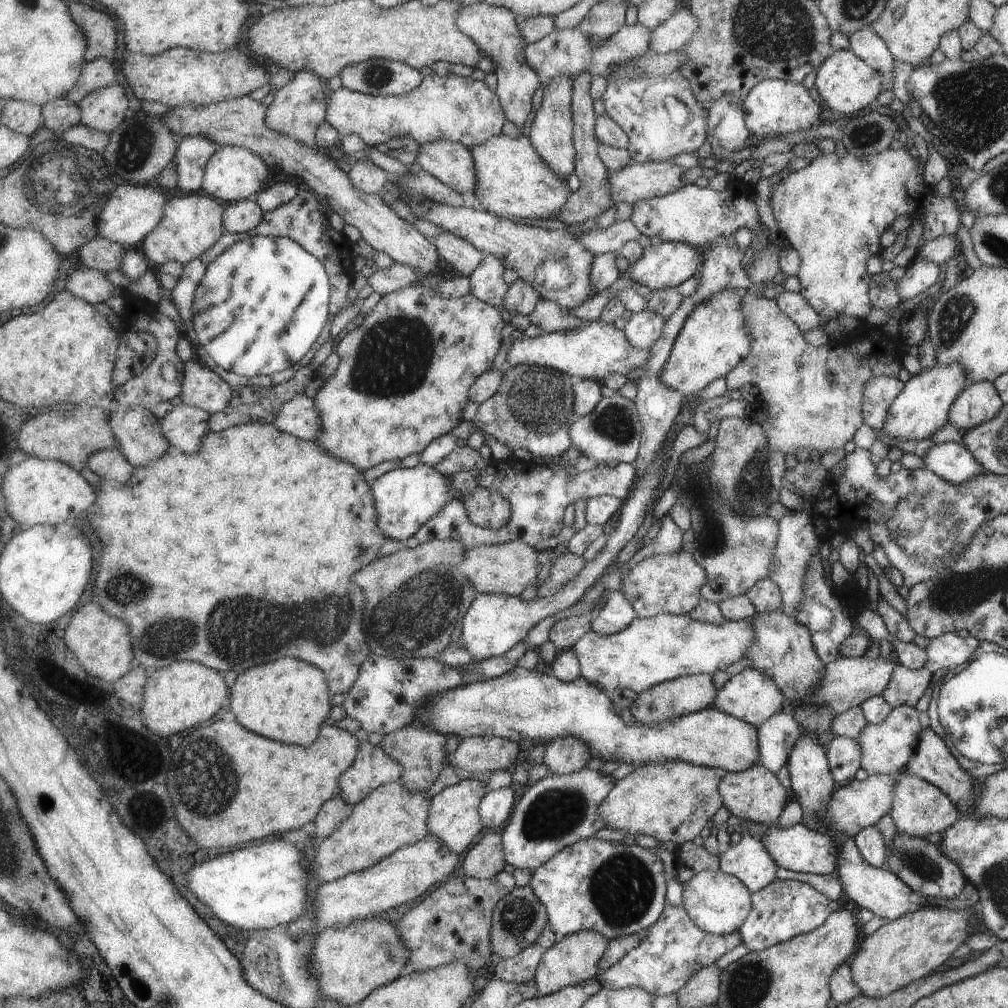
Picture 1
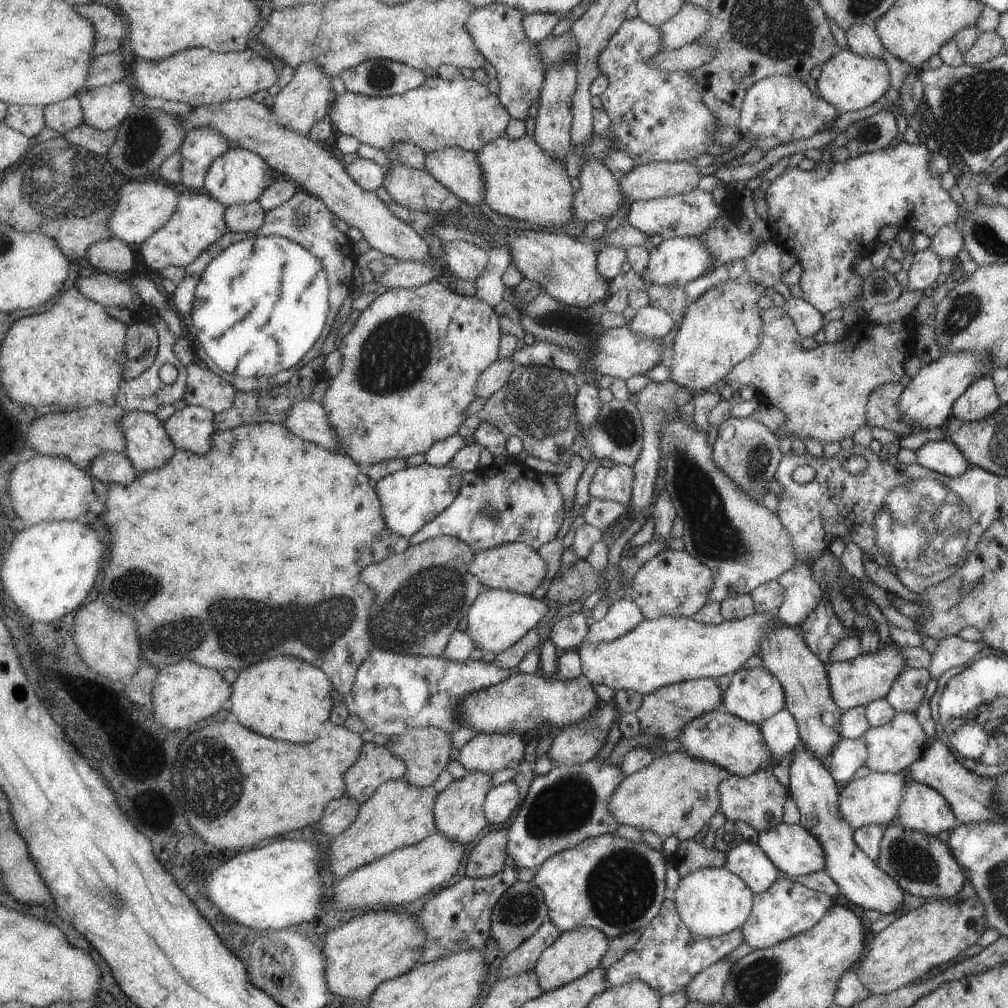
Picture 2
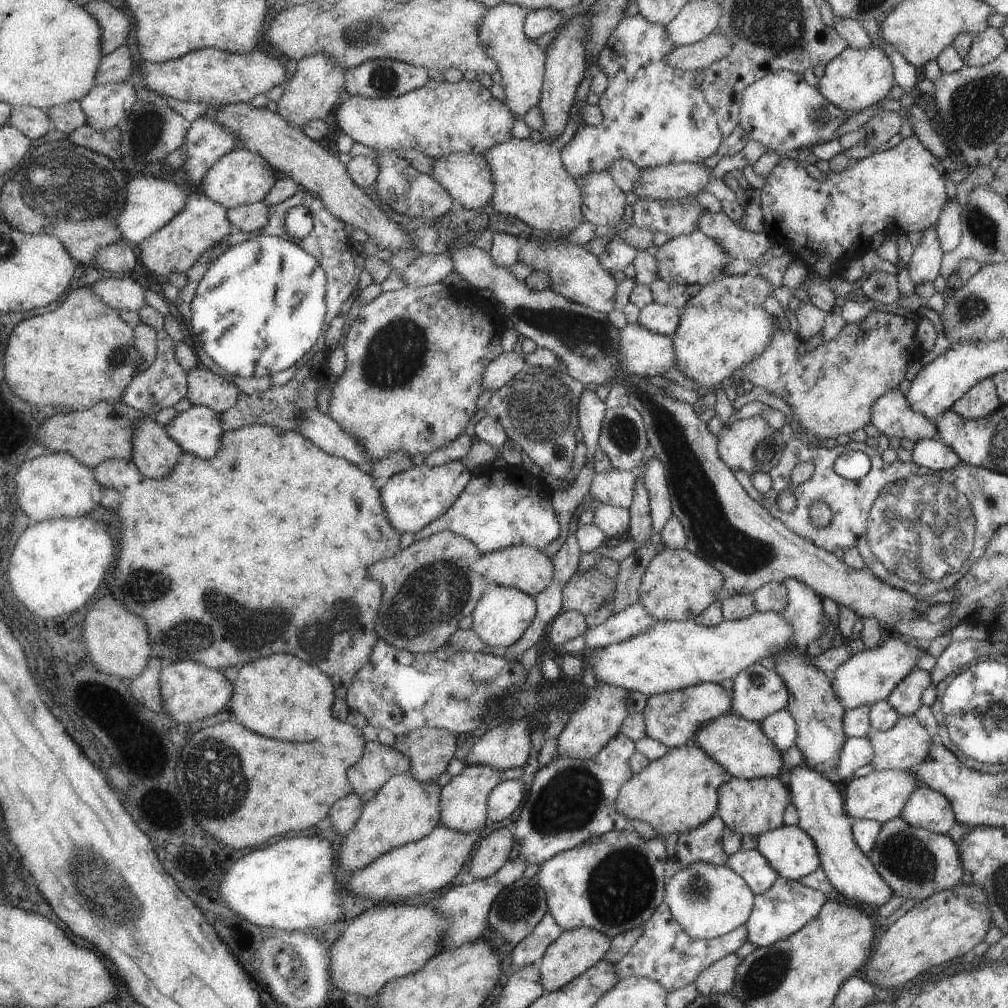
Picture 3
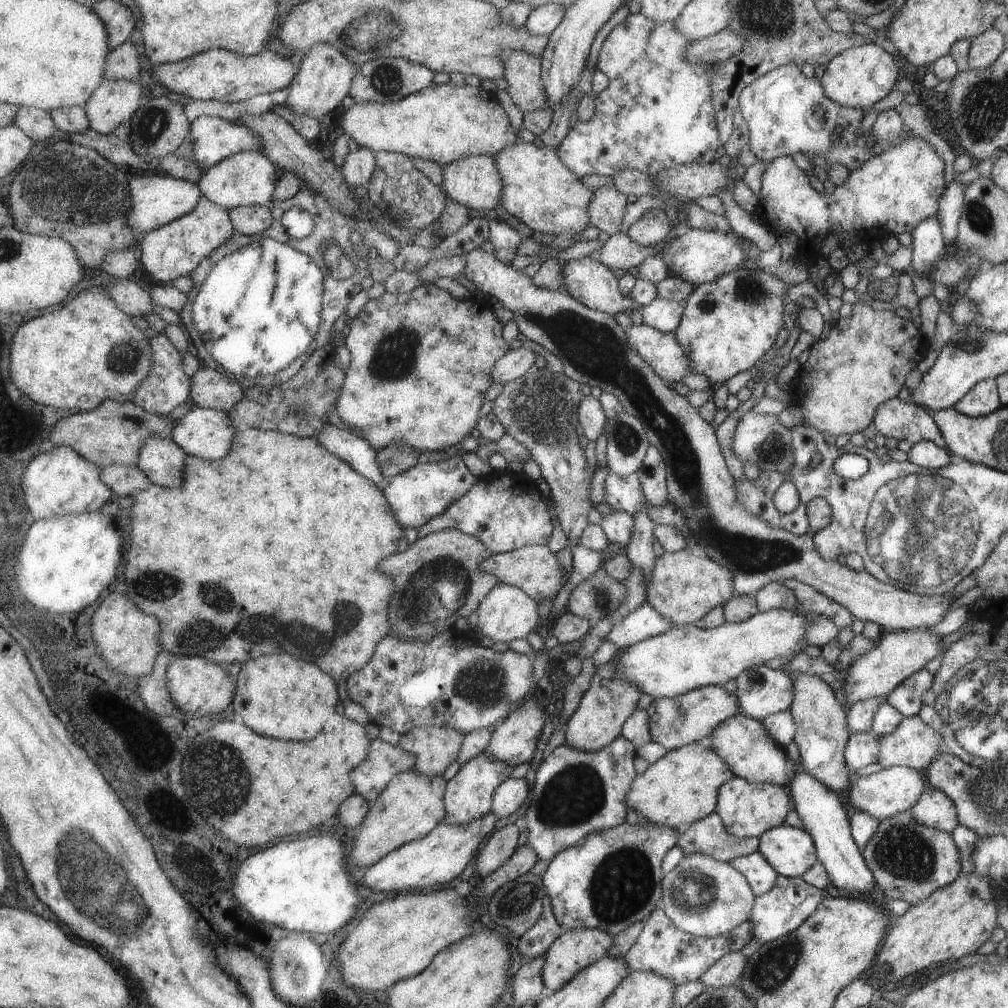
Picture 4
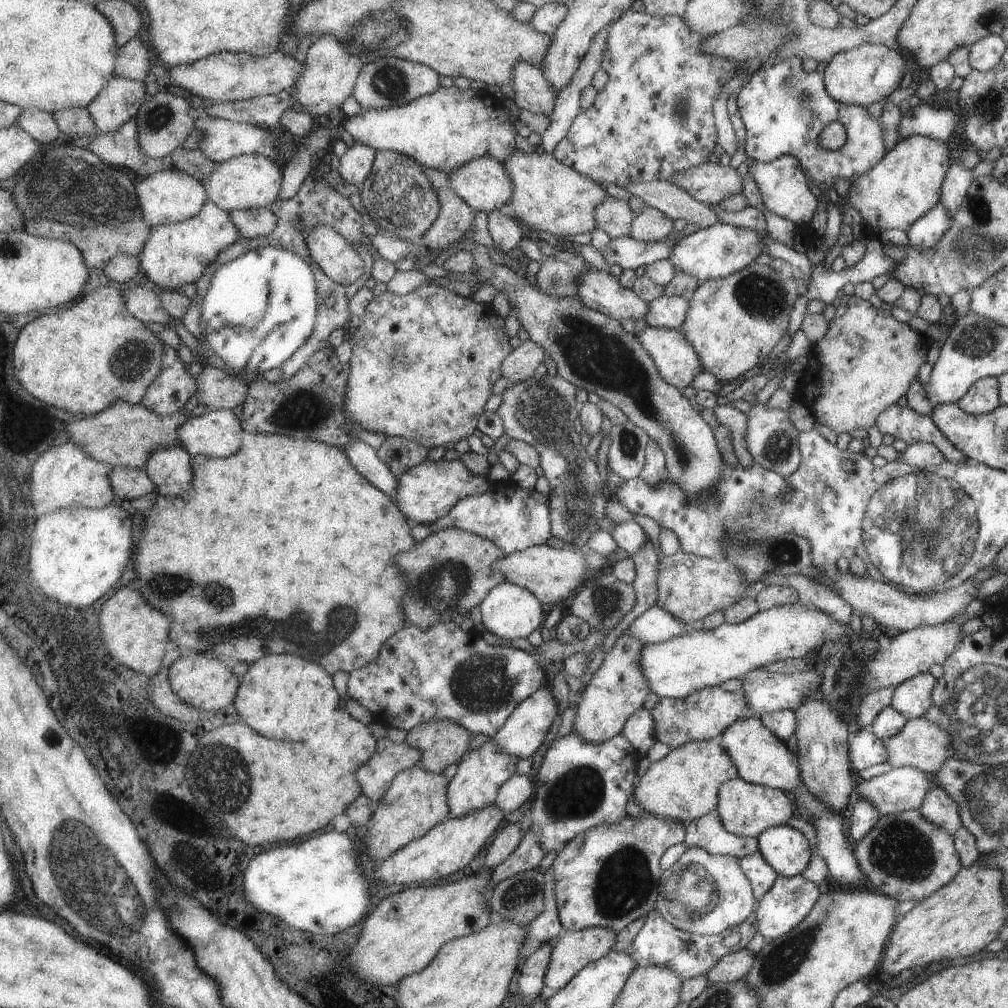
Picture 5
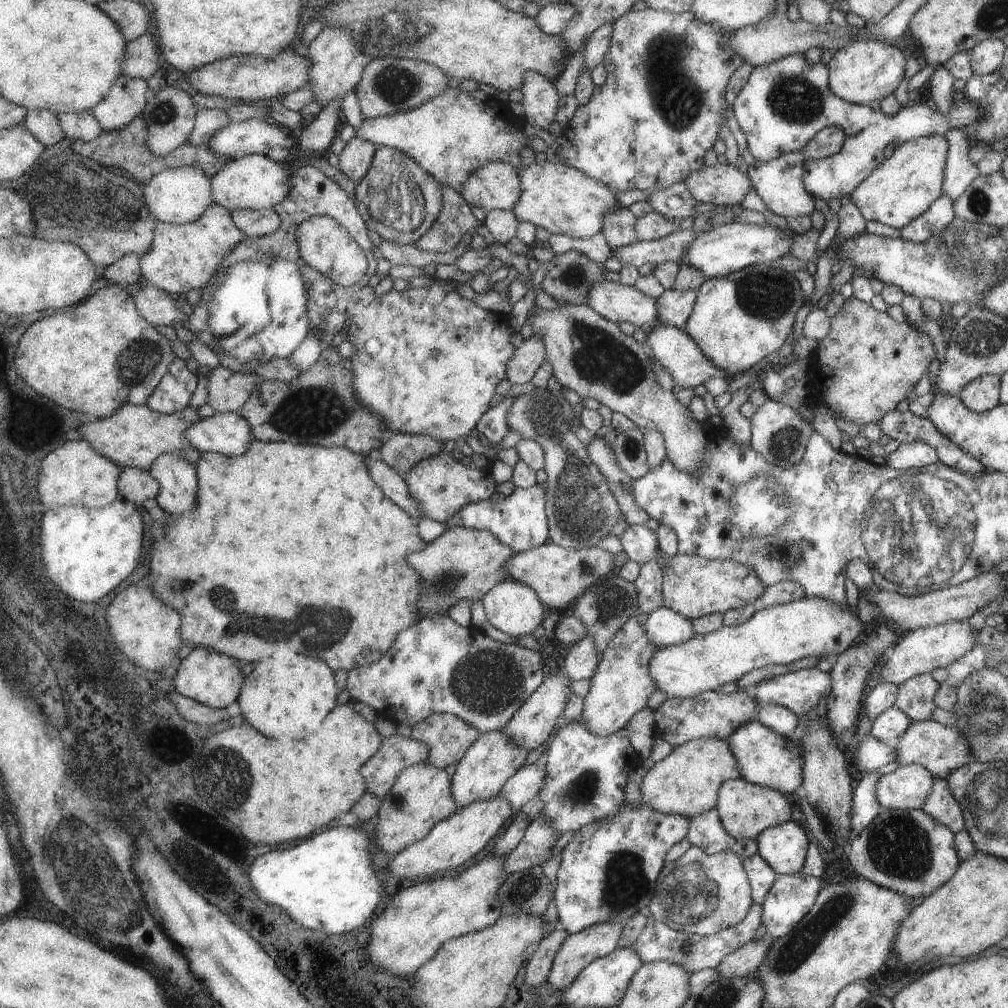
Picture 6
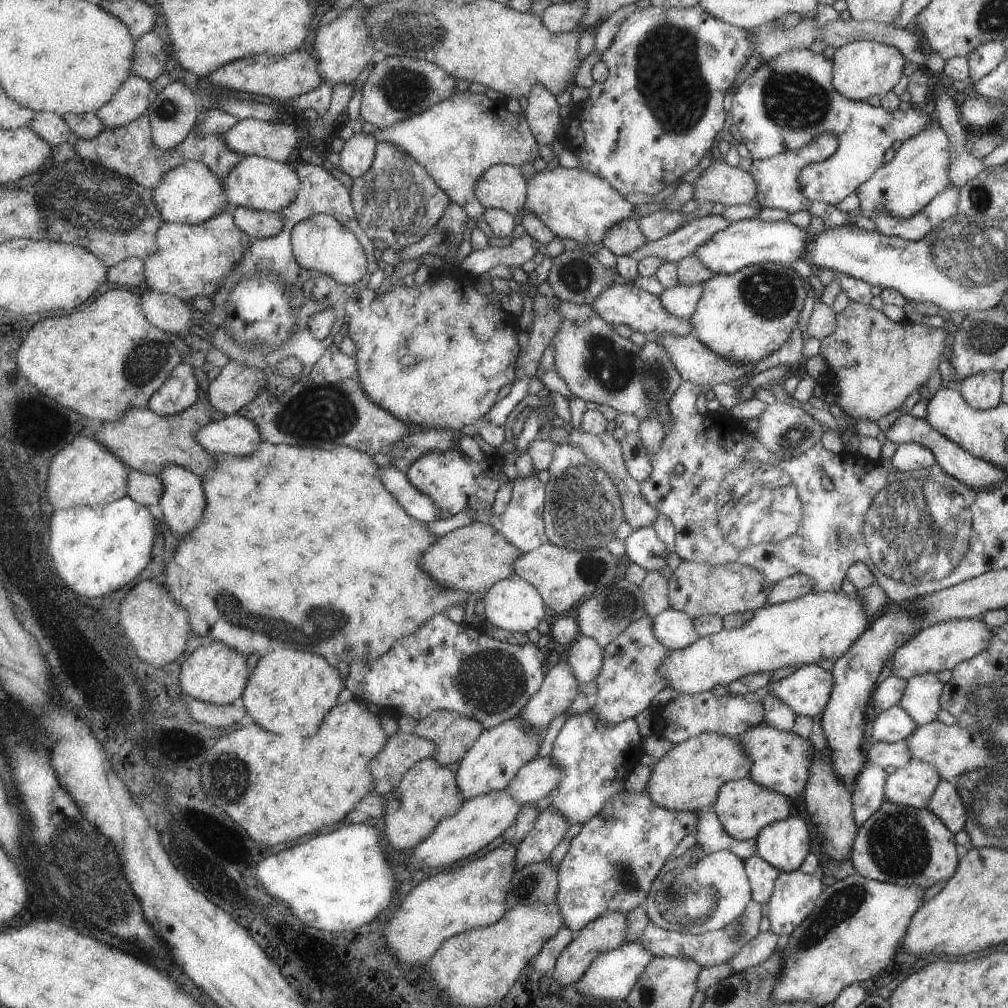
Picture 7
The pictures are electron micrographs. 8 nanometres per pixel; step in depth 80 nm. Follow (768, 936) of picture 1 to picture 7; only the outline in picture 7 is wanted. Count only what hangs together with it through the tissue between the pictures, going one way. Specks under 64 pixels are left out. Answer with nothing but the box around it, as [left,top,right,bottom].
[768,869,825,936]

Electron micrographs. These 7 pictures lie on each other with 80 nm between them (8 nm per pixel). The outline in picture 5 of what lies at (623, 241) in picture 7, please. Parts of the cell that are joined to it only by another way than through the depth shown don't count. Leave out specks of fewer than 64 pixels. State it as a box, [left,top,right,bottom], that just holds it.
[594,196,633,239]

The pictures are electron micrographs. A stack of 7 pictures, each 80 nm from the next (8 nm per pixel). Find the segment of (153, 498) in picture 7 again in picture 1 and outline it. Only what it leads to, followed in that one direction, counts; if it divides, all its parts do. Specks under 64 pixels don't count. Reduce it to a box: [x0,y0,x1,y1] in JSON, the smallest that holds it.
[88,449,134,482]

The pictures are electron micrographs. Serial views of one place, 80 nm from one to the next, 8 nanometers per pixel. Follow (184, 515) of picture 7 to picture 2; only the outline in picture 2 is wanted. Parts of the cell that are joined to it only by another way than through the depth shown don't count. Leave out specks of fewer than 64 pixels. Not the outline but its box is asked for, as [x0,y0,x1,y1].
[120,411,178,471]

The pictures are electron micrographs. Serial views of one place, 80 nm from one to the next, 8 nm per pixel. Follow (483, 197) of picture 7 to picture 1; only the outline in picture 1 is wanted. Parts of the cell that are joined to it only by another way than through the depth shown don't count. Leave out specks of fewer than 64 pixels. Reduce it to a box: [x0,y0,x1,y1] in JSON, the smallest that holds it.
[417,139,476,194]

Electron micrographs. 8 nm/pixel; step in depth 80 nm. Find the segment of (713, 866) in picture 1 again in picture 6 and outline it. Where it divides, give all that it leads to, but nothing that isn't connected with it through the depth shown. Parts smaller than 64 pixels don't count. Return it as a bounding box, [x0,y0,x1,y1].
[686,807,756,859]

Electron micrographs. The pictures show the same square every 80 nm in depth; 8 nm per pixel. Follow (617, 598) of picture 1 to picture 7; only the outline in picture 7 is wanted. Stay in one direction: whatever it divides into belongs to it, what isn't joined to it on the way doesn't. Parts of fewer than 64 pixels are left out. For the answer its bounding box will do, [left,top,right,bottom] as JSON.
[652,608,699,650]

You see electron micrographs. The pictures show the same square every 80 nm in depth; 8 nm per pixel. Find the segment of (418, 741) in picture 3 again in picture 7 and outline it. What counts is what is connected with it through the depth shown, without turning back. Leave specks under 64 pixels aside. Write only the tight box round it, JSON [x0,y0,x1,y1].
[415,709,485,765]

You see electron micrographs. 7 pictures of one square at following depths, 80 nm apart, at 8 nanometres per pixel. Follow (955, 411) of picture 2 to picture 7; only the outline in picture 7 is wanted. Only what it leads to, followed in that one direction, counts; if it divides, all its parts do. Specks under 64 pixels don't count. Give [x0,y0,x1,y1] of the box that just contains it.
[959,370,1001,410]

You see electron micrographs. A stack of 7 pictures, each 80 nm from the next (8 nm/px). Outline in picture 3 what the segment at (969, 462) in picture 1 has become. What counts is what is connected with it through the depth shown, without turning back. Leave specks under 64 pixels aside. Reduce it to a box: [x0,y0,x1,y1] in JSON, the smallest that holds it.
[910,439,961,472]

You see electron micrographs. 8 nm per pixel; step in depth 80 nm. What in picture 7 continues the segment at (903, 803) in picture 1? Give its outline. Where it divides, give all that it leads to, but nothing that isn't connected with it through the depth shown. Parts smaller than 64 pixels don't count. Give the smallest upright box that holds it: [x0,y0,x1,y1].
[926,779,967,833]

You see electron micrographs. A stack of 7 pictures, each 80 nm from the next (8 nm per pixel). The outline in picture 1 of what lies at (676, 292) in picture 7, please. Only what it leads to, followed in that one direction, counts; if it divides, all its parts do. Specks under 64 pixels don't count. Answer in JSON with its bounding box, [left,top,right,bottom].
[622,308,666,349]

